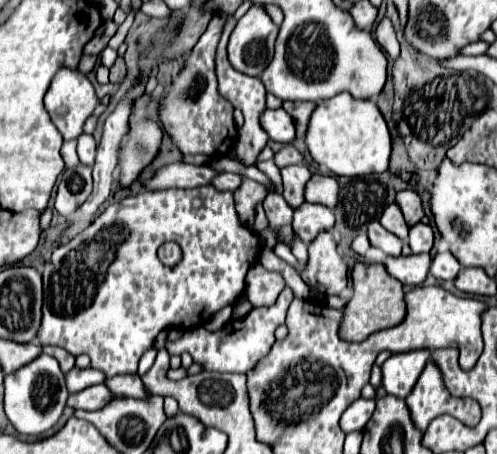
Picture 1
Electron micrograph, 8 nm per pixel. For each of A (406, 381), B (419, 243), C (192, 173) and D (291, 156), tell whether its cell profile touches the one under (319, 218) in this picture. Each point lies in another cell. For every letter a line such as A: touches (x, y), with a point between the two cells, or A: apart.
A: apart
B: apart
C: apart
D: apart

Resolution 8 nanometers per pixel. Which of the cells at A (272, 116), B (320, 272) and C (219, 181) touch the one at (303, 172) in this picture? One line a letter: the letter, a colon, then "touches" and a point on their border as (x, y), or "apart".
A: apart
B: apart
C: apart

